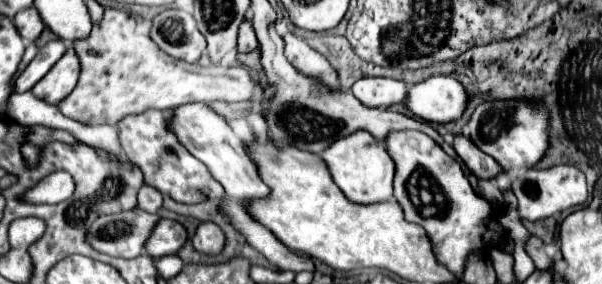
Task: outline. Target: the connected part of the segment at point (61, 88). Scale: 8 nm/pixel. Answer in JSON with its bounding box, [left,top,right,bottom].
[31,46,81,104]

